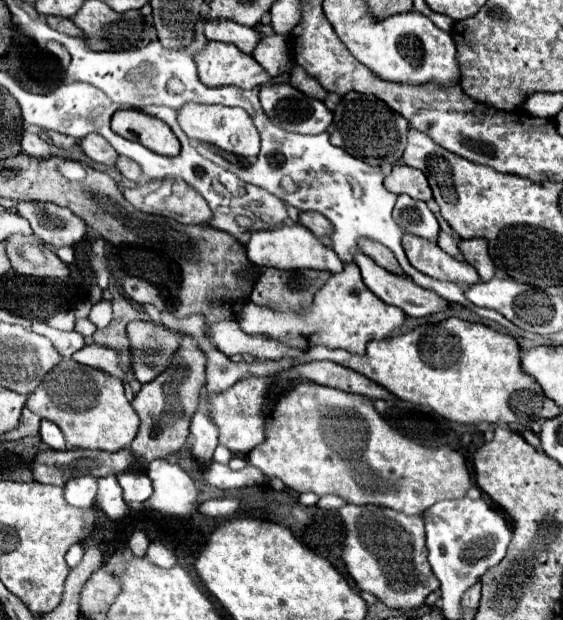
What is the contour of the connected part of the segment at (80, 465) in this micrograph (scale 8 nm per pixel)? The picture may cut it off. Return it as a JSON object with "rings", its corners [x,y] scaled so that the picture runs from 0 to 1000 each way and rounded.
{"rings":[[[114,726],[114,729],[67,729],[67,735],[57,745],[57,768],[64,777],[75,781],[96,781],[96,784],[117,784],[121,774],[139,771],[139,768],[153,768],[163,765],[171,771],[178,768],[192,768],[192,765],[213,765],[220,761],[231,748],[234,748],[234,732],[231,726],[220,729],[163,729],[163,726]]]}

